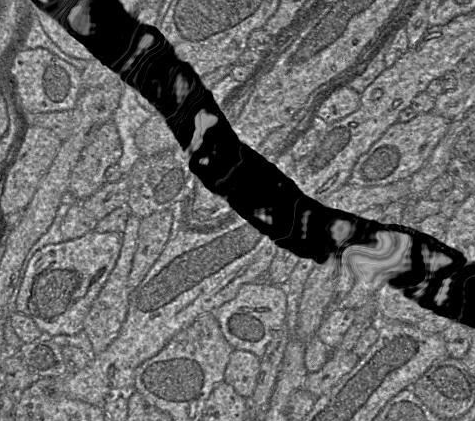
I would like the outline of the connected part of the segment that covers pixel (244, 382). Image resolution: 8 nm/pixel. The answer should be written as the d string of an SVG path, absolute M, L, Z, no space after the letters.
M236 349L225 371L225 381L246 399L250 399L257 387L261 373L261 358L255 353Z

